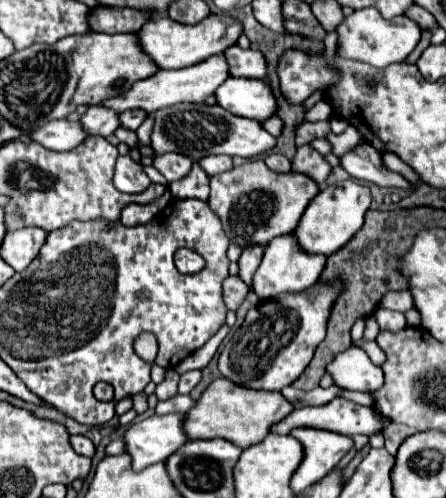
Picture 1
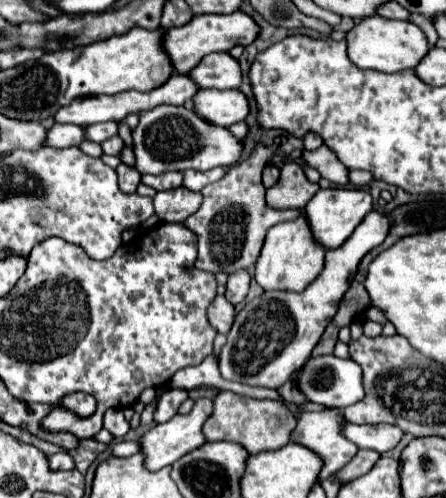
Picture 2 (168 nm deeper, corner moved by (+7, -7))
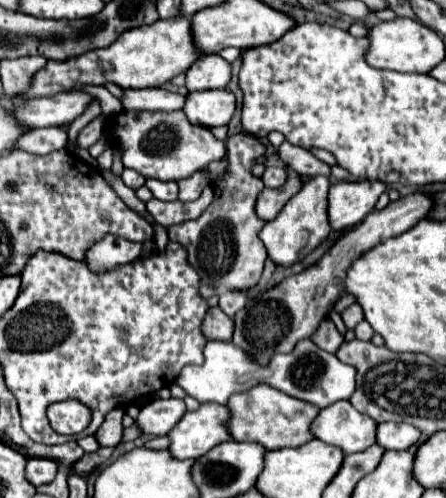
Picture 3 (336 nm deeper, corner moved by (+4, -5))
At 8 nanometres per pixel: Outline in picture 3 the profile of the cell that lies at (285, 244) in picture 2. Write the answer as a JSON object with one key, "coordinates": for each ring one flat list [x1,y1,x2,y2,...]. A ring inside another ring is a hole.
{"coordinates":[[314,176,304,182,302,190,282,208,282,212,266,222,260,232,260,240,268,250,268,258,280,266,290,268,292,264,306,258,314,248,318,248,330,236,330,224,326,216,326,196,328,196,330,180,326,176]]}

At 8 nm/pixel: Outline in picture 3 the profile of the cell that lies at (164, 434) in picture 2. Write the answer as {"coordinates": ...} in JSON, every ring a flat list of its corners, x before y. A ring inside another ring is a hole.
{"coordinates":[[204,402,198,410,186,412,184,418,168,432,170,454,176,460,200,458,220,442,230,440,224,426,228,410,216,402]]}

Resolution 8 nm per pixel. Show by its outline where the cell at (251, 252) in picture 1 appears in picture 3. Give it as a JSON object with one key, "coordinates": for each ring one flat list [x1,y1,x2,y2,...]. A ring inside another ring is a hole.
{"coordinates":[[226,290,226,292,220,292,220,308,228,314,228,316,234,316,240,308,244,308,246,304,246,294,240,294,240,290]]}

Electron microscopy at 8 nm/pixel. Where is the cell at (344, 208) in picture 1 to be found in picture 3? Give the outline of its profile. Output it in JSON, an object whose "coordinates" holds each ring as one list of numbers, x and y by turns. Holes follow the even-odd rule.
{"coordinates":[[338,182,330,186,328,192,328,222,332,232,344,232,348,228,354,228,358,222,362,222,368,212,374,210,378,196,386,190,384,182]]}

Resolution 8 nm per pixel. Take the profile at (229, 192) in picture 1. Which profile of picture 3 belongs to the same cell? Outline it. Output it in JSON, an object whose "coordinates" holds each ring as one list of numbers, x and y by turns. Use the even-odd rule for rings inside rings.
{"coordinates":[[232,134,226,146,228,168,214,182,212,204,200,218,170,226,168,234,170,240,186,246,188,260,196,270,202,270,204,282,224,282,228,290,248,290,260,280,266,260,266,248,258,238,266,222,256,216,256,198,264,184,252,174,252,166,266,154,266,146,250,134]]}

